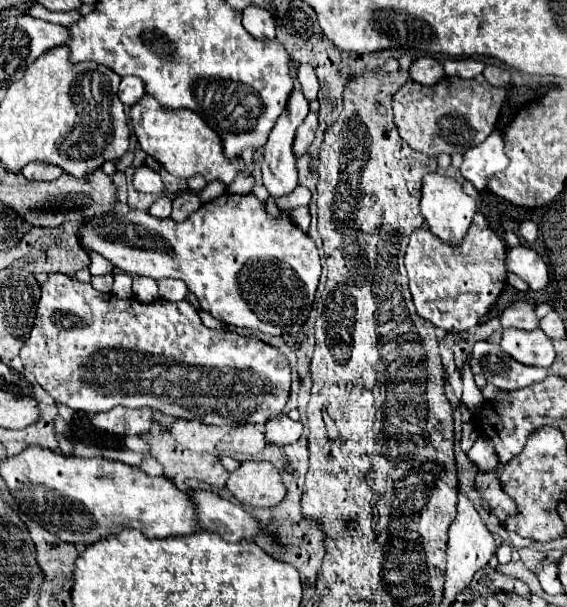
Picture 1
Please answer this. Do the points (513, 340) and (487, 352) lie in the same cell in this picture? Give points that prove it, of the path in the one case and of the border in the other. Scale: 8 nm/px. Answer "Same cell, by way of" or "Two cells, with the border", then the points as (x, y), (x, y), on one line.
Two cells, with the border (500, 344), (505, 353), (508, 353), (515, 361), (523, 365), (548, 370)

